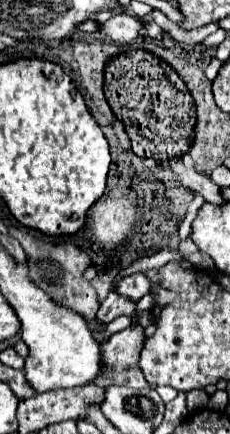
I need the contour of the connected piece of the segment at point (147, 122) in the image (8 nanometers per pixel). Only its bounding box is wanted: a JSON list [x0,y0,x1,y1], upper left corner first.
[105,51,197,163]

